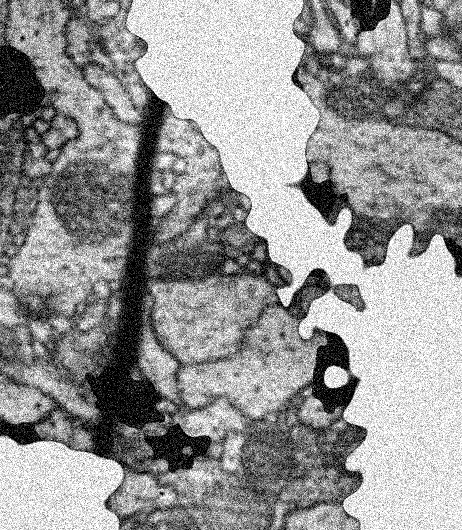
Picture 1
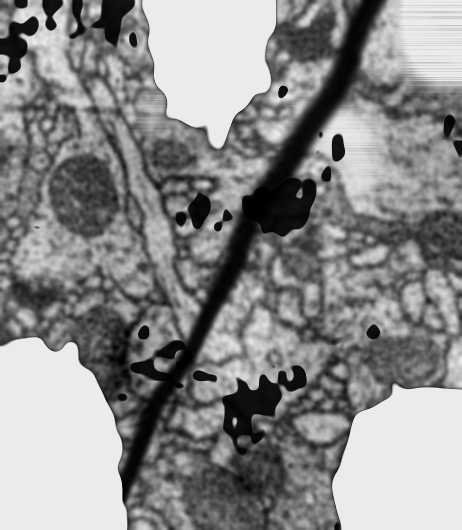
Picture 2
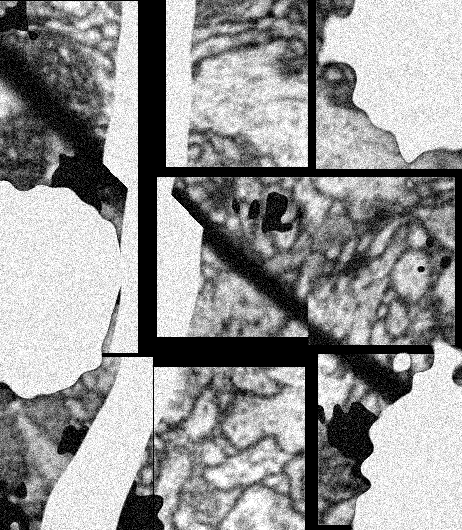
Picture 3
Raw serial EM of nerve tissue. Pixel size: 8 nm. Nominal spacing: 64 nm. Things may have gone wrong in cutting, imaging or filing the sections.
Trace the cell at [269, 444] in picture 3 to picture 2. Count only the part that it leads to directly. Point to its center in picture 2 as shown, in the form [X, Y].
[198, 424]

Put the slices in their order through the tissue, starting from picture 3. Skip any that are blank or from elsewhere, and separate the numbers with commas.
3, 1, 2

